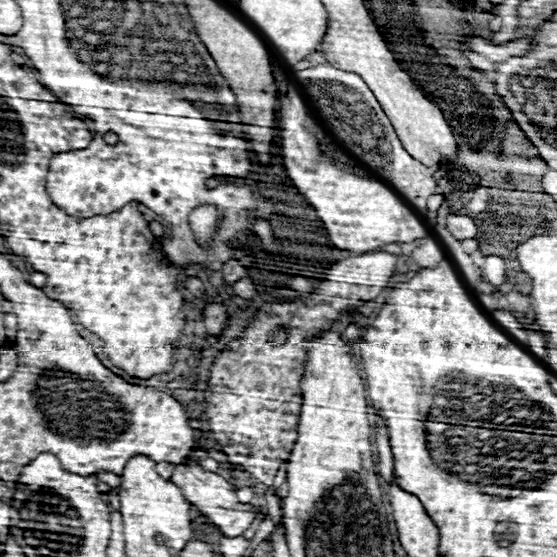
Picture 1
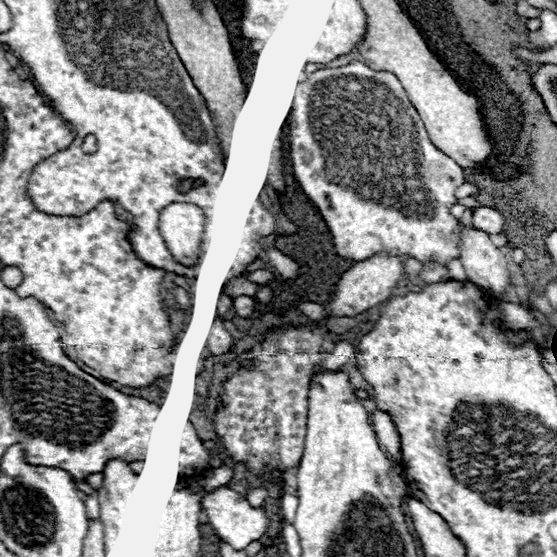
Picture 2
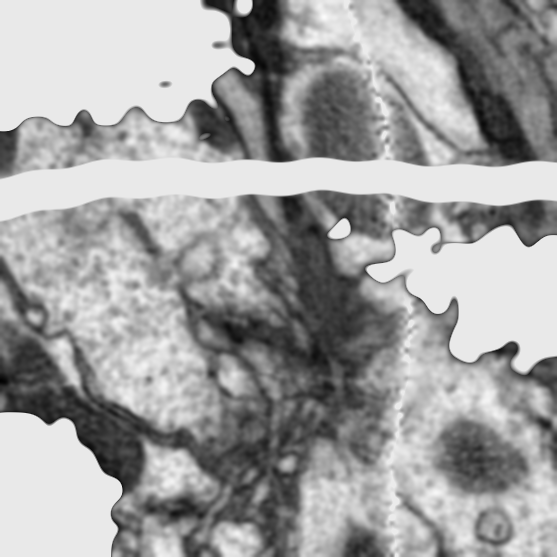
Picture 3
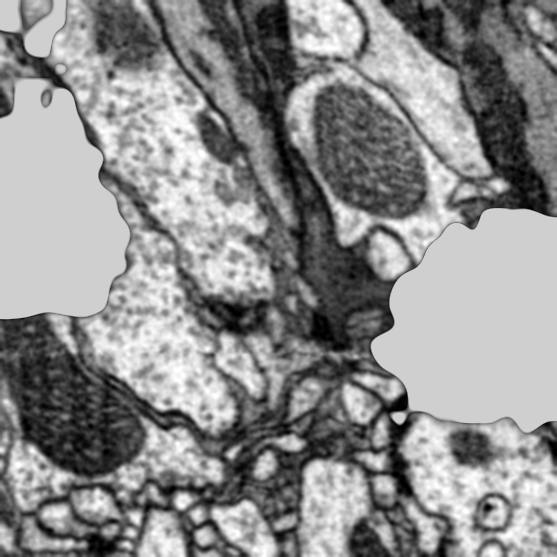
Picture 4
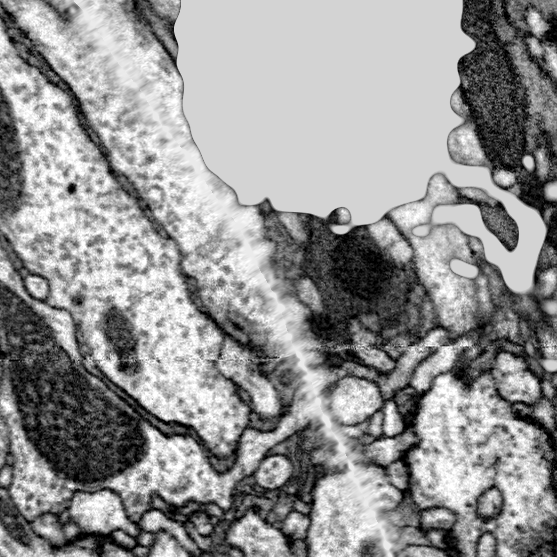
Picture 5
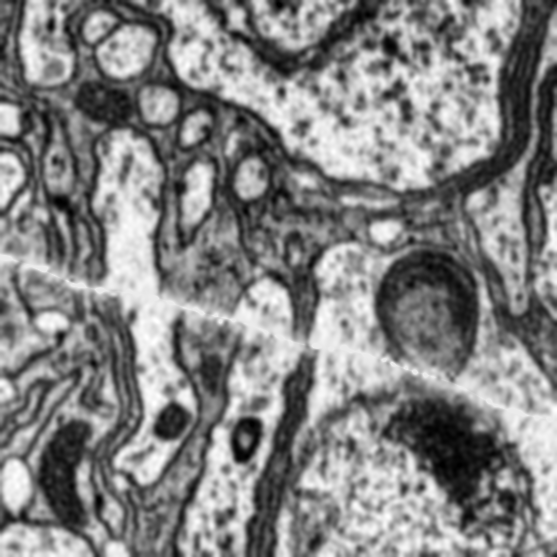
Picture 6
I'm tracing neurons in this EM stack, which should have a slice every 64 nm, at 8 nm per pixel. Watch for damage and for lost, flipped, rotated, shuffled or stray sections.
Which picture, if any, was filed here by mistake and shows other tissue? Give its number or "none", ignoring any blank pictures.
6

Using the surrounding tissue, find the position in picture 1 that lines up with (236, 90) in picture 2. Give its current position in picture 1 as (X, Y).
(269, 85)

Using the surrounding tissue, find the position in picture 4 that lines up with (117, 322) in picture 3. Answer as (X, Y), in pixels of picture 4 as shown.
(115, 295)

